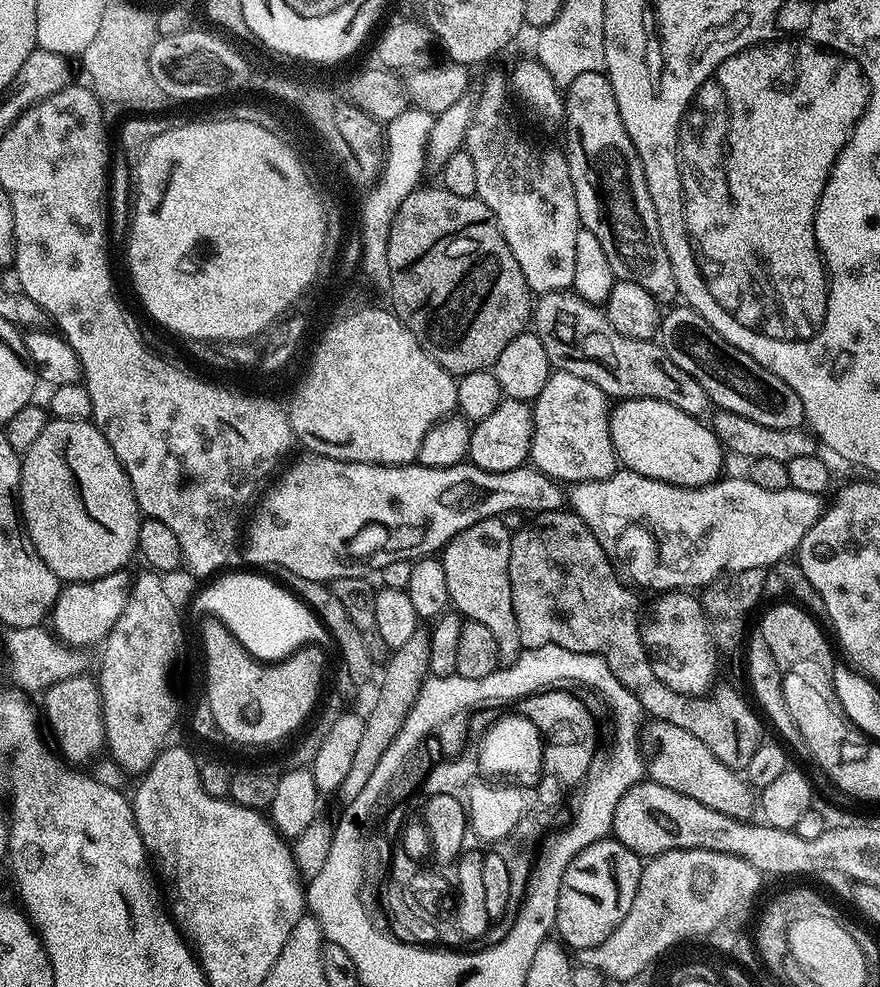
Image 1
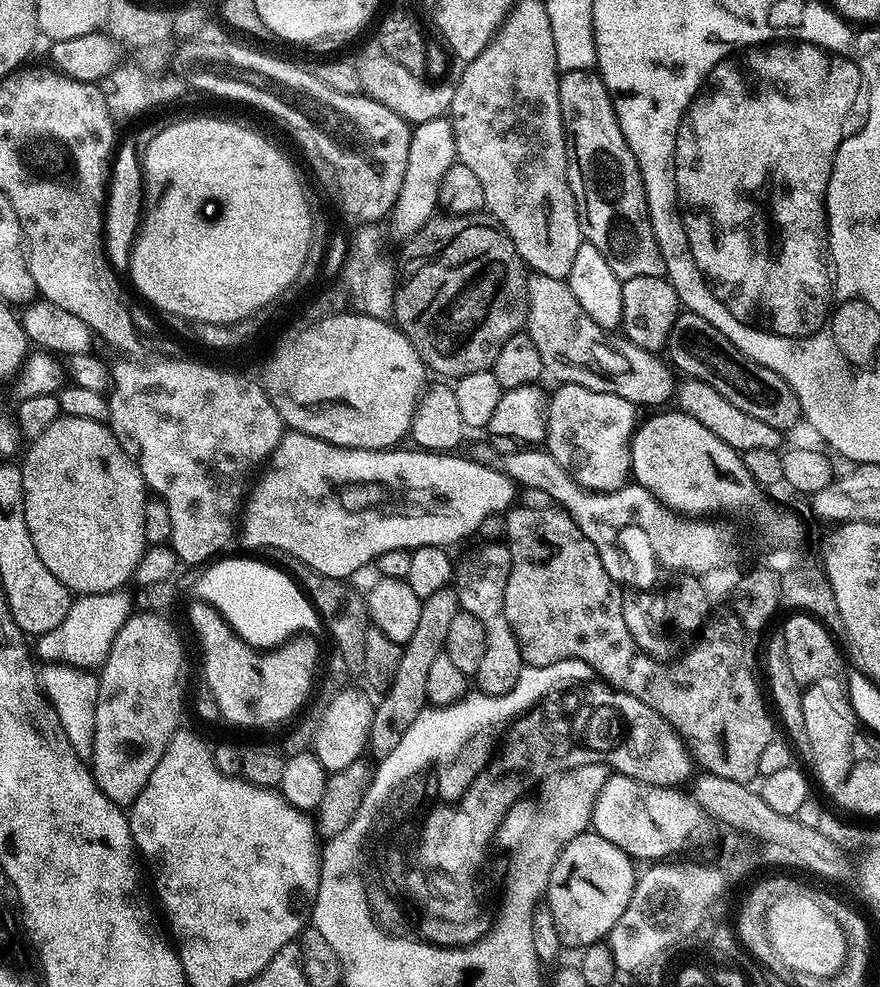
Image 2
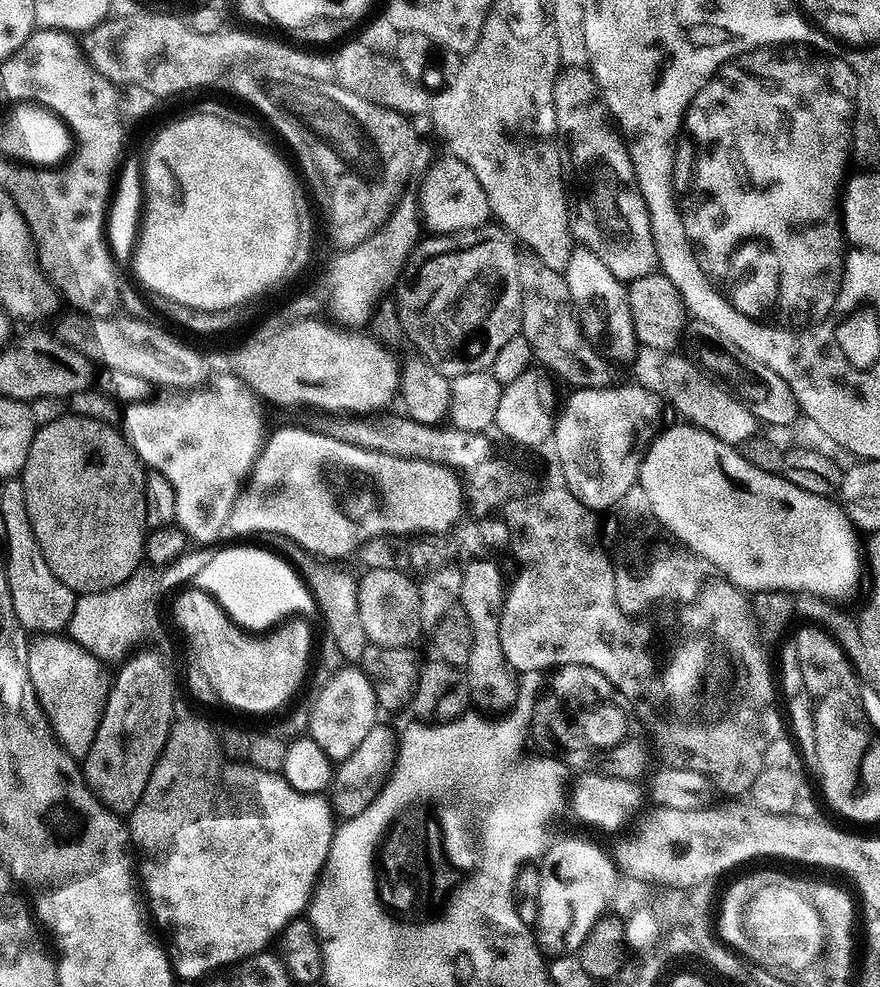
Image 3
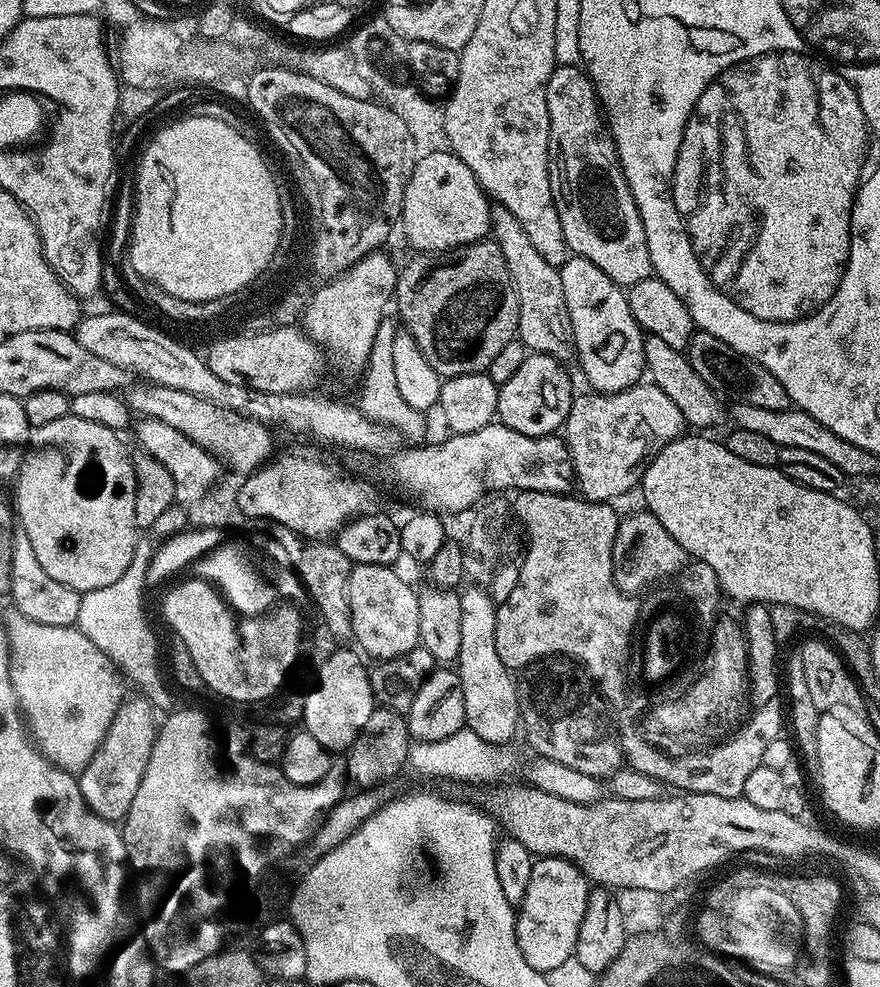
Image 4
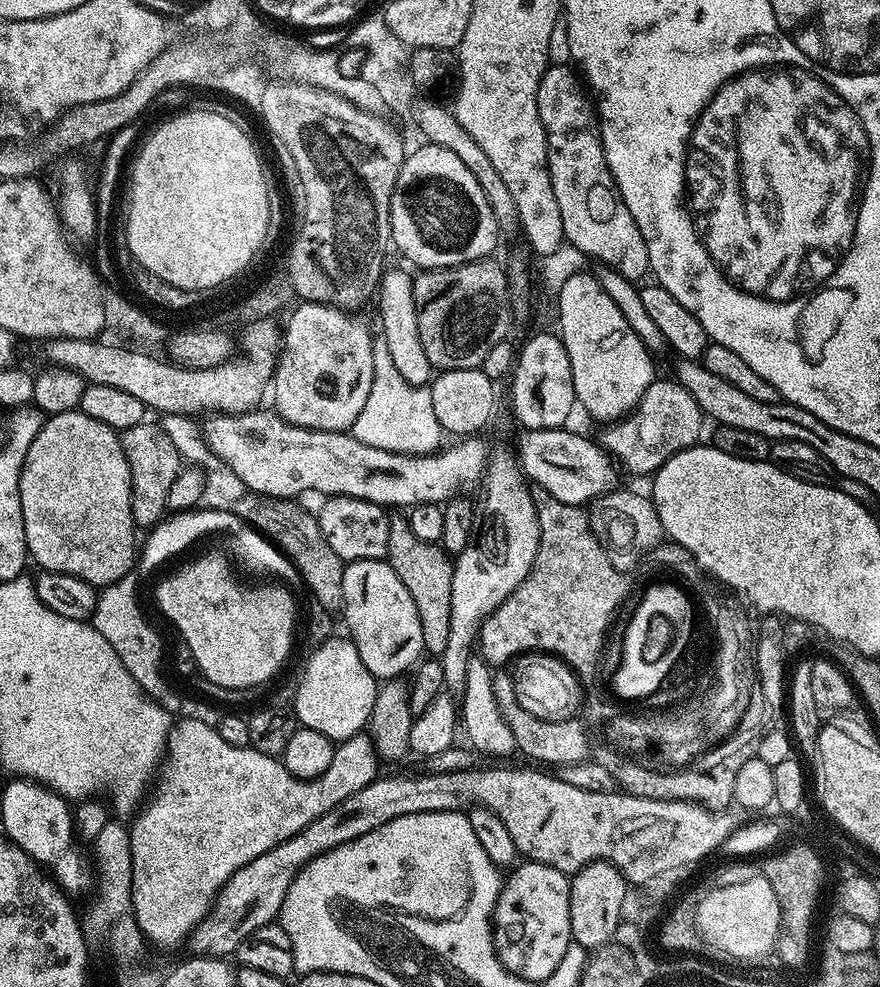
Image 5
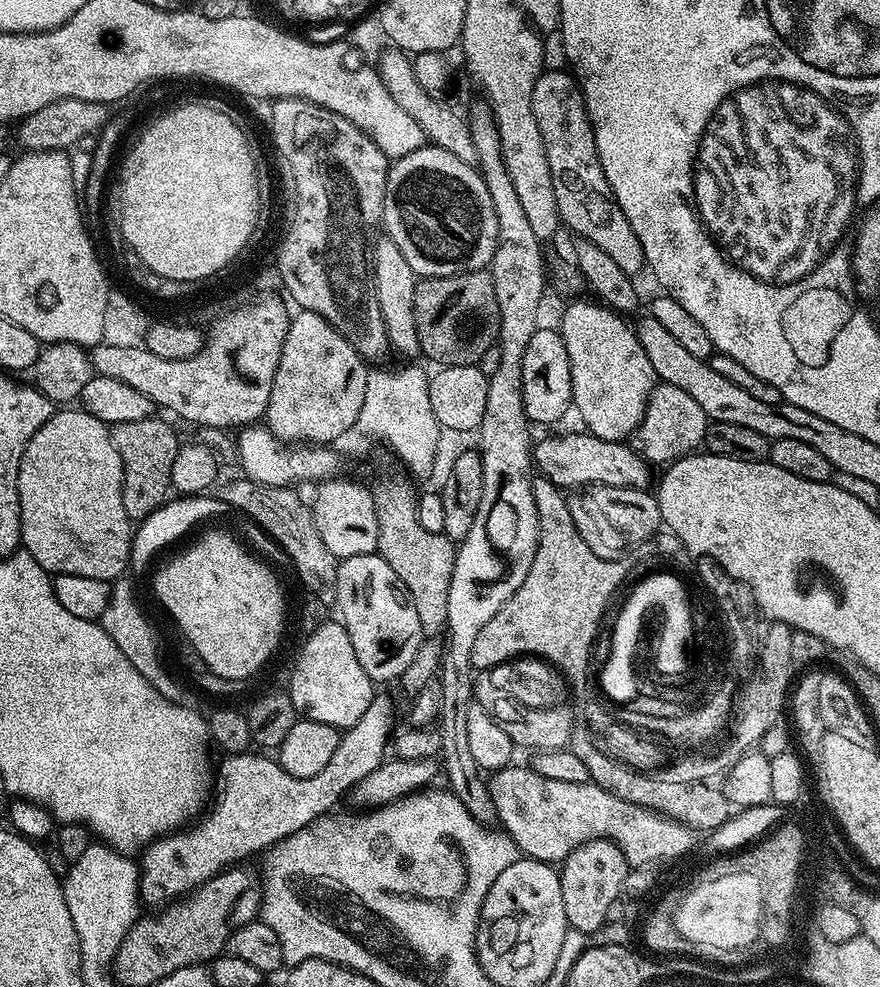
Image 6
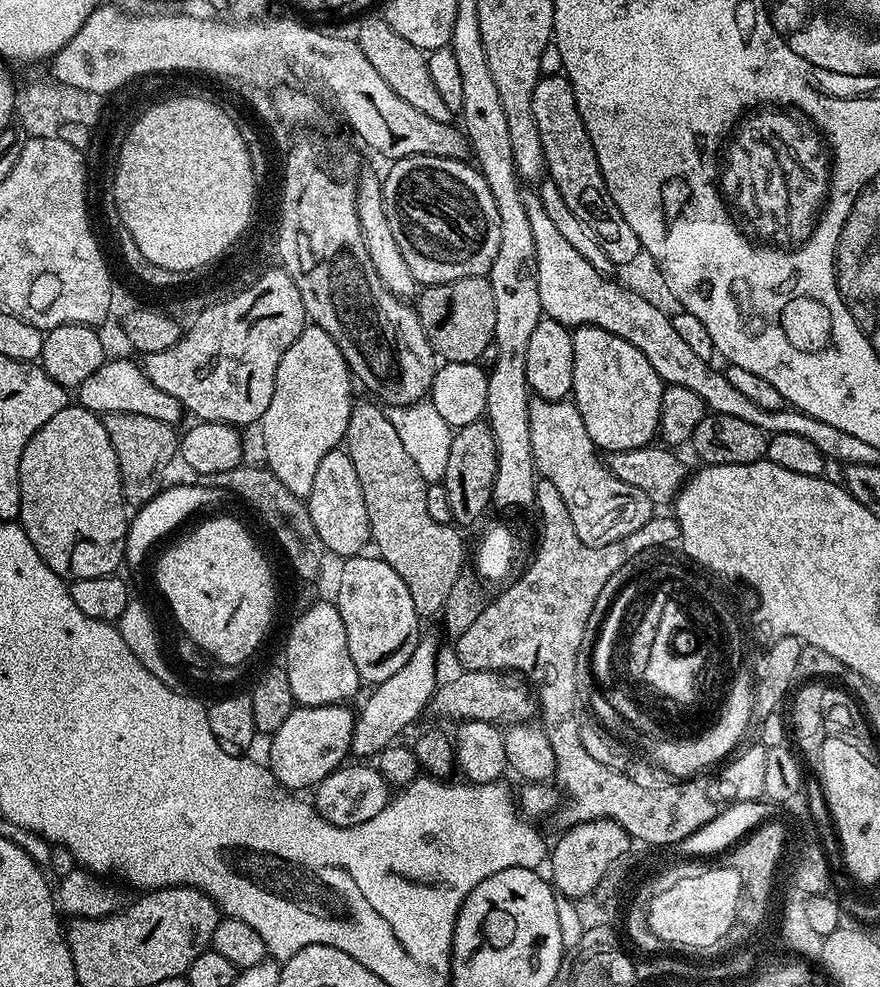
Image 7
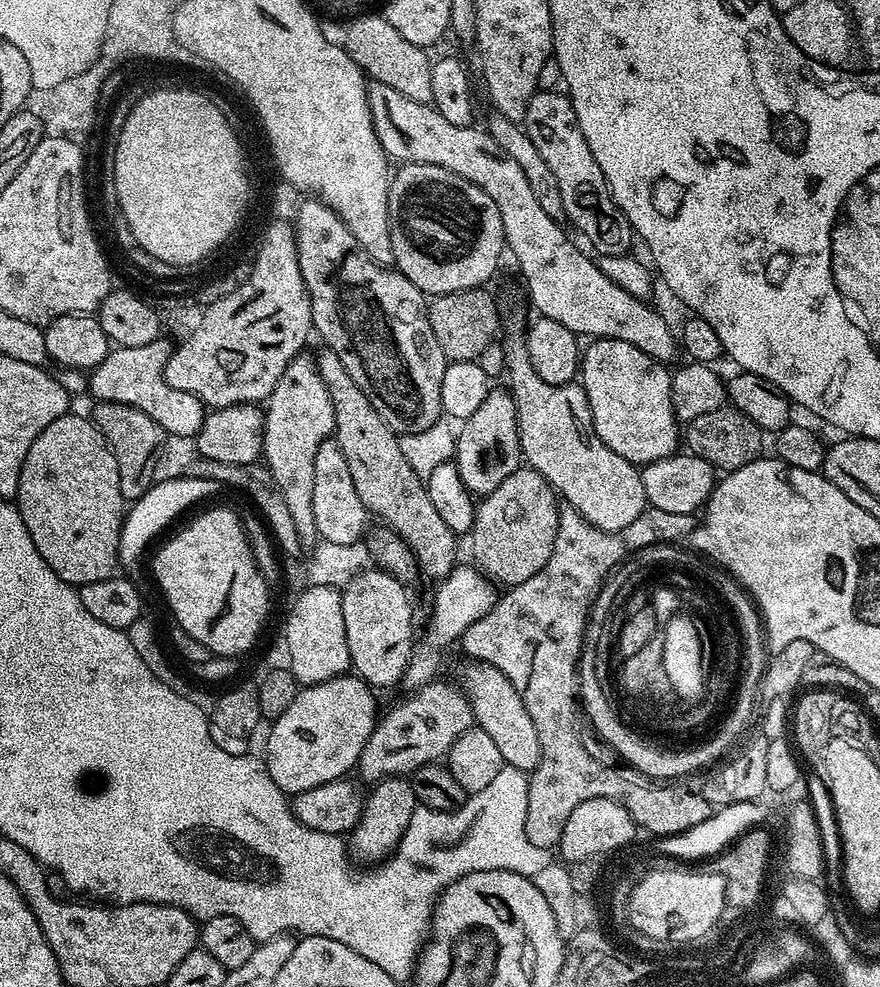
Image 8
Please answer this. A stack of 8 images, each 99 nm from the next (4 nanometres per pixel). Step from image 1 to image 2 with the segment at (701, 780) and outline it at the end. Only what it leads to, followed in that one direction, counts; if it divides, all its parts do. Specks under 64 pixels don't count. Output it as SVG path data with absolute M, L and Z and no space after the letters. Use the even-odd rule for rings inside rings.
M639 710L632 716L632 725L628 728L628 737L611 749L610 760L614 764L620 760L620 773L637 779L638 782L650 783L651 786L660 786L679 789L684 783L691 781L694 776L694 761L688 746L682 737L671 728L664 716L651 710Z

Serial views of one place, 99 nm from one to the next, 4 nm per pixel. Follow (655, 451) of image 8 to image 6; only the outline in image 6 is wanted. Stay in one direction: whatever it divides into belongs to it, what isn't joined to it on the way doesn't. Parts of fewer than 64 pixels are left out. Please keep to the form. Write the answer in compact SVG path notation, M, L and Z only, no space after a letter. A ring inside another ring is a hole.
M595 299L576 300L564 308L560 316L558 331L566 342L566 354L570 358L570 374L572 375L572 403L575 411L580 411L584 419L583 427L593 436L603 440L627 441L642 422L644 411L652 389L658 383L654 366L650 366L650 358L646 358L646 350L636 337L635 327L627 324L625 317L613 312L606 304Z

